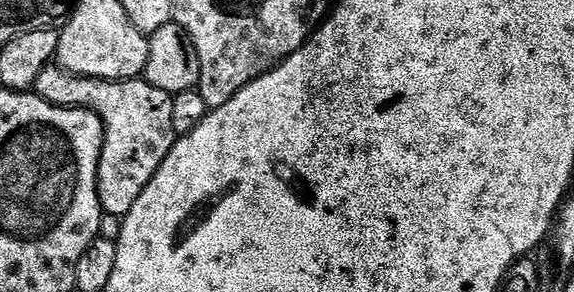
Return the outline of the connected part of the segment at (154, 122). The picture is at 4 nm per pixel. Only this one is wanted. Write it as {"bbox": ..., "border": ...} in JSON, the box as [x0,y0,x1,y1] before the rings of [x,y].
{"bbox":[35,65,176,217],"border":[[[57,65],[46,67],[40,75],[35,87],[36,94],[47,99],[57,107],[76,107],[94,112],[102,118],[104,138],[102,140],[102,160],[98,166],[98,196],[102,202],[103,212],[107,216],[125,217],[132,205],[144,193],[144,189],[152,181],[152,177],[160,169],[160,165],[168,157],[174,147],[176,138],[172,127],[172,105],[174,96],[164,89],[156,89],[156,85],[147,83],[145,78],[137,79],[84,79],[81,75],[72,75]]]}

